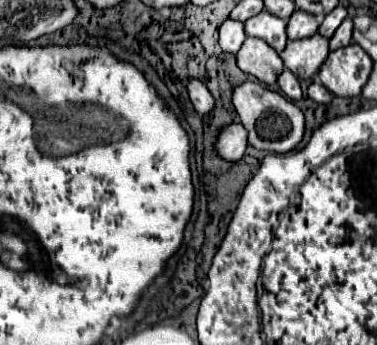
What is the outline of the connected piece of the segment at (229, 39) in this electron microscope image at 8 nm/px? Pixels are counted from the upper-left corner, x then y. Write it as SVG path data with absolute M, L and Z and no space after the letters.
M226 20L220 26L220 46L224 52L236 54L244 42L244 24L236 20Z

